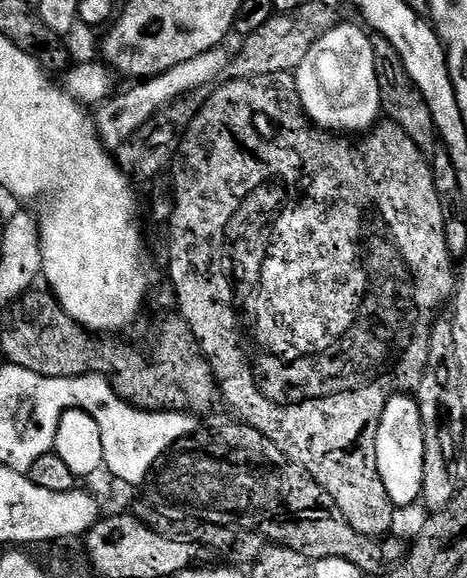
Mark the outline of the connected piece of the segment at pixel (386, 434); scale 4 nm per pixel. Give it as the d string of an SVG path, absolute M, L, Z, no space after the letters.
M409 393L391 396L385 403L377 430L377 468L394 505L418 502L421 499L424 448L423 421L416 398Z

